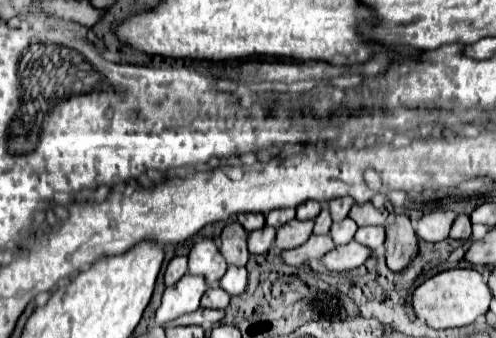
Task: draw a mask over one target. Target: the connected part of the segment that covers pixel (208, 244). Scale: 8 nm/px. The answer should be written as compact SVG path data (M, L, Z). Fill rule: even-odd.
M203 239L201 243L195 243L189 253L189 273L205 277L209 287L217 287L221 277L227 271L225 259L221 259L221 253L217 251L217 245L213 239Z

